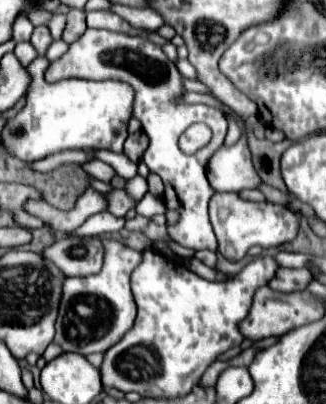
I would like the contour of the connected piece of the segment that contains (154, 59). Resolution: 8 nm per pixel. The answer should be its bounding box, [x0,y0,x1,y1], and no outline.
[45,28,228,250]

